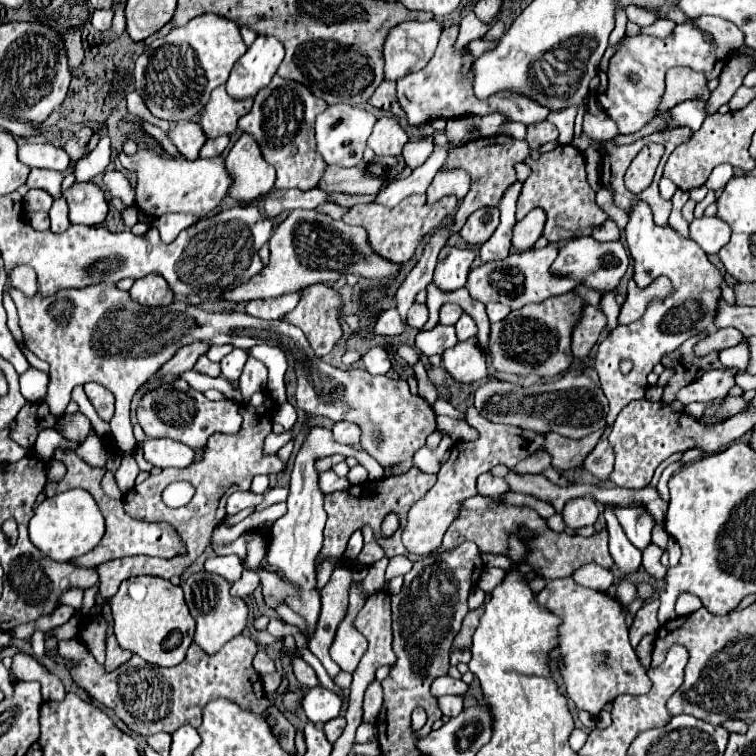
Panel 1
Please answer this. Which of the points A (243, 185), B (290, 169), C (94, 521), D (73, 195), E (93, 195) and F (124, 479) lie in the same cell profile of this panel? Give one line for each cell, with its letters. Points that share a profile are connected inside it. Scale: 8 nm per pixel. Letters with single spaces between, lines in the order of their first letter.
A
B
C
D E
F

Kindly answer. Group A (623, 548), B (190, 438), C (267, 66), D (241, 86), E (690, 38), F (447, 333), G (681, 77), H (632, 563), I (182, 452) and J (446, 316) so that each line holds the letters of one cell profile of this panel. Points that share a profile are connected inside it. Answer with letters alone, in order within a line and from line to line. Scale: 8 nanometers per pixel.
A H
B
C D
E
F
G
I
J

